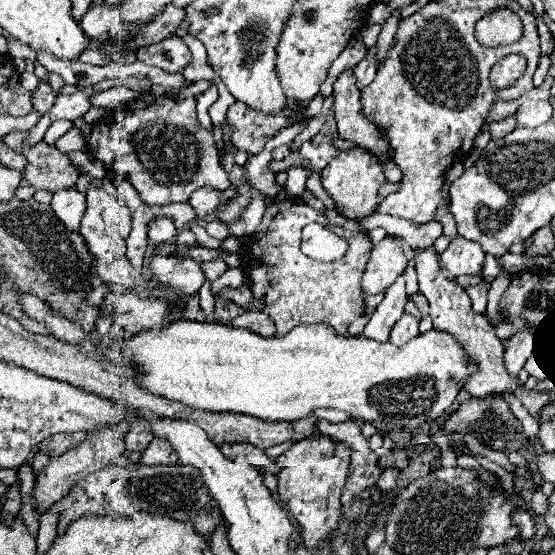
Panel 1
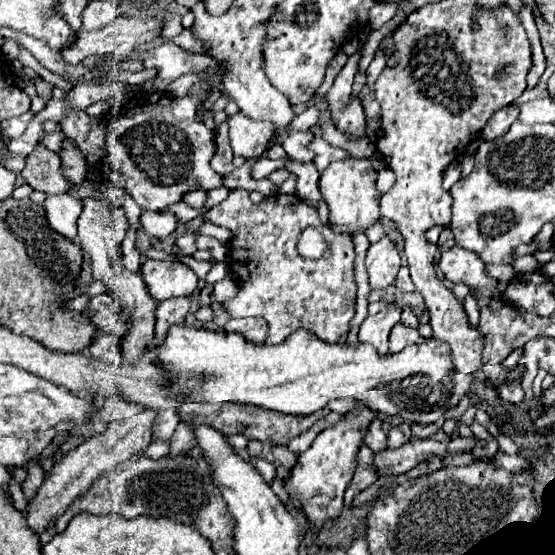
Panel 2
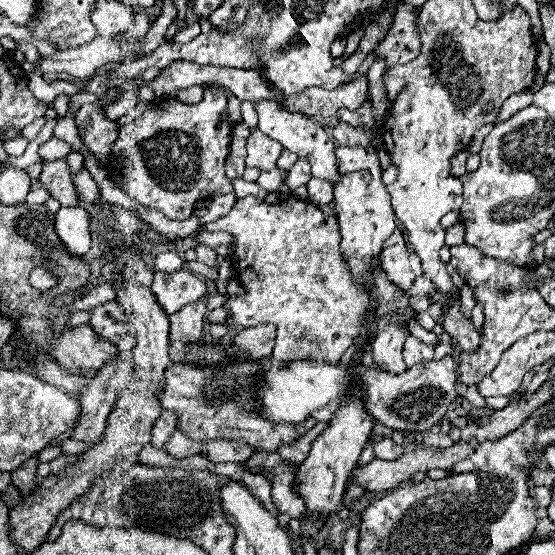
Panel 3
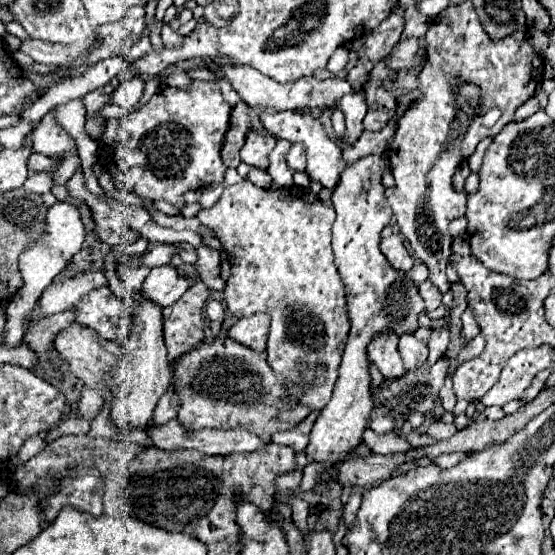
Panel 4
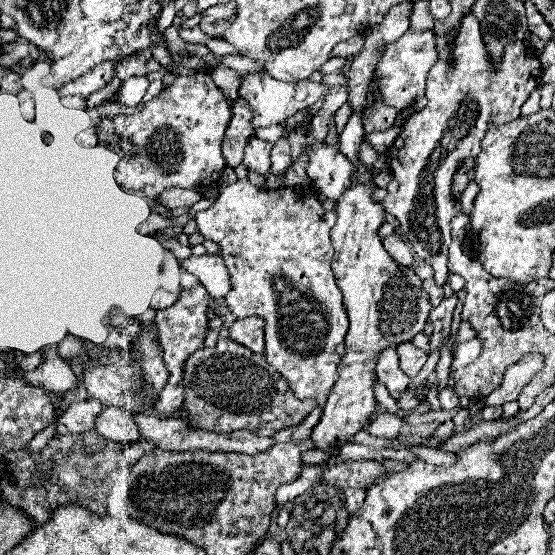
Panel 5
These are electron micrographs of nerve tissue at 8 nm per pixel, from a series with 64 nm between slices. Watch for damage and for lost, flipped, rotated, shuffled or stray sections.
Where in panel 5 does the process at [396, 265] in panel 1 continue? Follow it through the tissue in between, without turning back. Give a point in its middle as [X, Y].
[401, 254]

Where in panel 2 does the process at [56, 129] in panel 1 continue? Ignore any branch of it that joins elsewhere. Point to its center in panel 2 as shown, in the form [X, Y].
[53, 140]

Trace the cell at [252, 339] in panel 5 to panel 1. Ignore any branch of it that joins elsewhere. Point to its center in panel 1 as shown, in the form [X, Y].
[256, 321]

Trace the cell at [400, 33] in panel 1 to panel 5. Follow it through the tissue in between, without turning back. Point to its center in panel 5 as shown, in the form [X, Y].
[466, 90]

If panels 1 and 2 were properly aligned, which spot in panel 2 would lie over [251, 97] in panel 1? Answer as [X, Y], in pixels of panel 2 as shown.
[247, 97]

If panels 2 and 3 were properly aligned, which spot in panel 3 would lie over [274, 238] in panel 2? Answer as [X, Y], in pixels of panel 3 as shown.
[289, 245]

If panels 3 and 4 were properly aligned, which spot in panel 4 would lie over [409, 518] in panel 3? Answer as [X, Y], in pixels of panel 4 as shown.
[405, 509]

